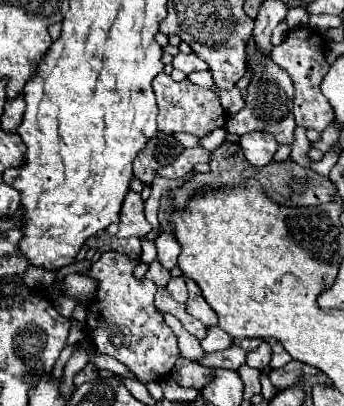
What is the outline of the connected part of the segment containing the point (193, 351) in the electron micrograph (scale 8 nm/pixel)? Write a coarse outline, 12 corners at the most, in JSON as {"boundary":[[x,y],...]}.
{"boundary":[[162,314],[178,336],[180,354],[192,362],[204,356],[198,338],[182,328],[174,316]]}

